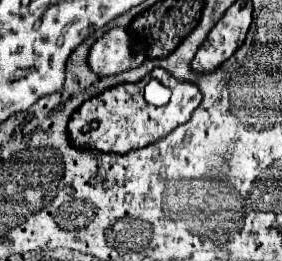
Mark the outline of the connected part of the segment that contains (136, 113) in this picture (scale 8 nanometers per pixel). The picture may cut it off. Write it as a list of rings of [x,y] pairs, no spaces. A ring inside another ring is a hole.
[[[155,68],[153,76],[163,76],[161,80],[165,82],[165,86],[171,88],[169,104],[157,108],[157,106],[151,106],[149,102],[145,102],[143,86],[147,84],[149,78],[143,78],[135,84],[119,84],[115,88],[109,88],[109,90],[101,92],[95,98],[87,100],[71,116],[71,120],[69,120],[69,138],[71,138],[71,142],[79,148],[95,148],[95,150],[103,150],[103,152],[125,154],[129,150],[137,150],[137,148],[143,148],[147,144],[153,144],[155,140],[167,136],[177,126],[185,124],[191,118],[193,110],[201,104],[201,90],[191,82],[175,80],[175,76],[171,76],[163,68]],[[125,86],[131,86],[131,94]],[[93,120],[99,122],[97,128],[91,126]]]

